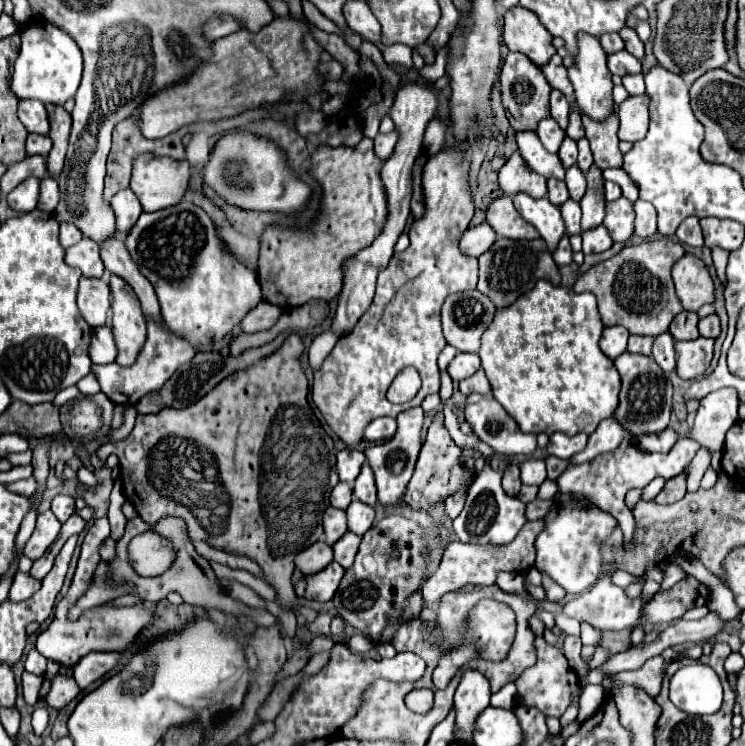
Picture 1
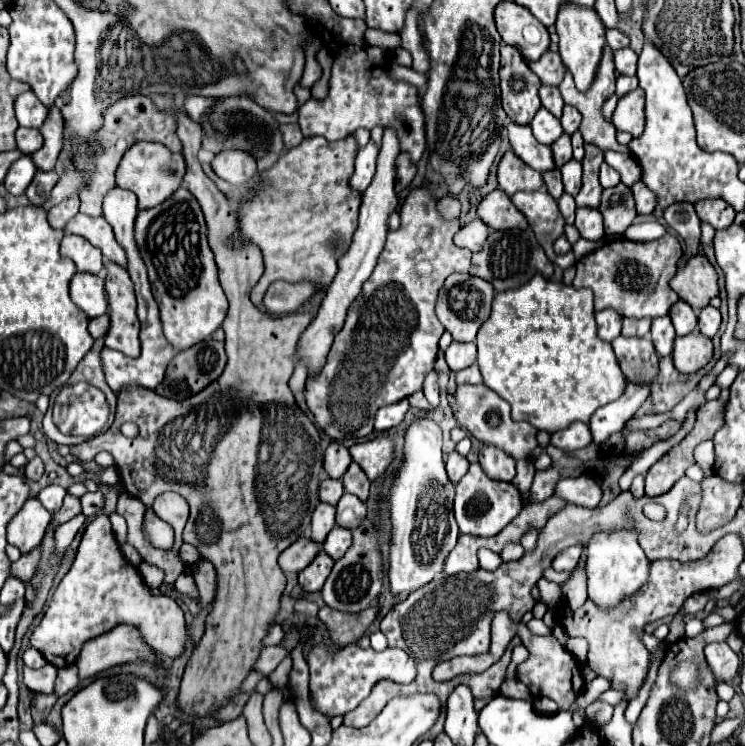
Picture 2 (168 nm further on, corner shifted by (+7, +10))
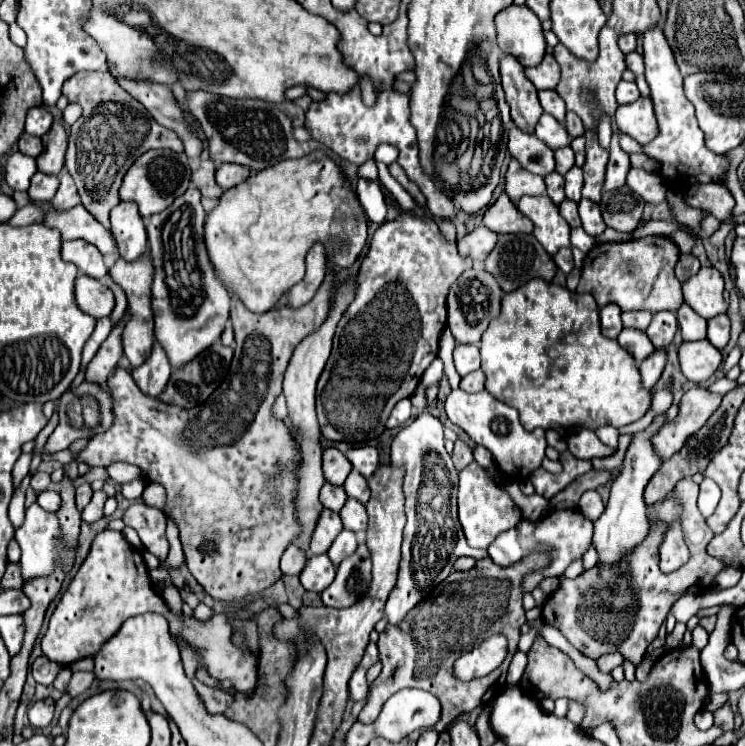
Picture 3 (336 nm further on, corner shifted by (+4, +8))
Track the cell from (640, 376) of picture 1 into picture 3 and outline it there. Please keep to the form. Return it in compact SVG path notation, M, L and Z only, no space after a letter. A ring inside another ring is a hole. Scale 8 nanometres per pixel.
M623 329L617 341L623 349L627 349L633 355L635 361L643 361L643 357L647 357L655 349L653 343L647 339L645 331L639 331L639 329Z

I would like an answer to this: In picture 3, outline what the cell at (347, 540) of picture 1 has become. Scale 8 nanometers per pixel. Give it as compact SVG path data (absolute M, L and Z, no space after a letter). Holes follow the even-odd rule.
M341 531L335 539L335 543L329 547L327 555L331 559L331 563L337 567L345 557L353 555L357 549L357 541L355 541L355 533L351 531Z

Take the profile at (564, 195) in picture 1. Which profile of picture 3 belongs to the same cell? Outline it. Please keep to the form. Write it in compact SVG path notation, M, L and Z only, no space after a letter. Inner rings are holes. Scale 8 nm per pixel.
M549 173L545 177L545 185L547 185L547 195L551 197L551 201L555 201L559 205L565 199L565 193L563 193L565 179L559 173Z

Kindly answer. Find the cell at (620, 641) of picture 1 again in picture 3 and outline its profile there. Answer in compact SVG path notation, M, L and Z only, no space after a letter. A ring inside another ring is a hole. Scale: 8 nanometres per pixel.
M683 479L671 491L671 497L677 497L683 507L681 527L687 547L691 551L691 559L673 573L663 573L659 569L659 545L661 533L667 531L663 521L651 521L647 537L631 551L629 557L613 563L603 565L581 573L575 579L559 577L559 587L547 599L547 611L543 611L543 619L549 615L549 607L553 611L553 627L557 627L567 641L577 647L583 655L591 659L599 659L605 653L619 651L625 659L633 661L635 665L647 653L647 647L657 637L659 627L663 625L671 605L687 593L689 587L701 583L701 589L709 589L713 577L725 569L725 565L707 555L705 545L711 541L711 529L707 527L703 515L697 509L697 493L699 485L691 479Z

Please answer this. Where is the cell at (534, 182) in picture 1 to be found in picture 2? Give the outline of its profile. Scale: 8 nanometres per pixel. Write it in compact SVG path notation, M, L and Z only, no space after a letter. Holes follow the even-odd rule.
M510 149L498 163L498 185L506 195L514 195L518 191L536 191L544 181L536 169L524 165L524 161L520 161Z

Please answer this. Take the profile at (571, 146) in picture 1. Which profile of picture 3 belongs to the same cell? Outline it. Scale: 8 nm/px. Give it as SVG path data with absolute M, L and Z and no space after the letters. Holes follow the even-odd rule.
M561 147L555 151L555 161L557 161L557 173L559 175L565 175L573 165L575 165L575 159L573 159L573 151L571 147Z

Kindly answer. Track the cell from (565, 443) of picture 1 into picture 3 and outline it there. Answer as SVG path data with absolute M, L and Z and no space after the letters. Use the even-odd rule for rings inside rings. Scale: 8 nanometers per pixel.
M581 429L569 437L569 451L579 459L595 459L595 457L609 457L615 453L609 445L601 443L593 431Z

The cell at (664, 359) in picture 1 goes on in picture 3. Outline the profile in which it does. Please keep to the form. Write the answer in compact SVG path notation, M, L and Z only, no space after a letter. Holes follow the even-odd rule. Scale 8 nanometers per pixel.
M655 313L649 327L647 327L647 337L655 347L667 347L673 341L673 335L677 331L677 317L675 313Z

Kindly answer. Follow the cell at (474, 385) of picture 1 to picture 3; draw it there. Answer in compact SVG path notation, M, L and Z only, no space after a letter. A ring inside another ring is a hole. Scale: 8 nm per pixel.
M479 369L479 371L469 373L467 377L461 379L461 389L467 393L477 393L477 391L483 391L483 383L485 383L485 375Z

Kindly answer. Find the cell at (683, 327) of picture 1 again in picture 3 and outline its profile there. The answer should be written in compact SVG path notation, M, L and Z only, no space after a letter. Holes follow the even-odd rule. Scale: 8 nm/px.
M681 305L677 311L683 341L701 341L707 337L707 321L697 315L689 305Z

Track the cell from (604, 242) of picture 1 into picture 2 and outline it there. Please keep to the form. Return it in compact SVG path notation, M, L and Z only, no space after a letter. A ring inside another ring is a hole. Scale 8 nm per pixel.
M578 209L576 211L576 229L580 231L582 239L590 241L600 241L604 237L604 227L602 227L602 217L598 209Z

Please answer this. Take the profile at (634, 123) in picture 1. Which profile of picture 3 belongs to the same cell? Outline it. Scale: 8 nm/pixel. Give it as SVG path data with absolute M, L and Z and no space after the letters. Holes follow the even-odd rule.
M639 97L631 105L617 107L615 123L623 133L631 135L639 145L653 141L659 133L657 119L653 115L653 103L647 97Z

